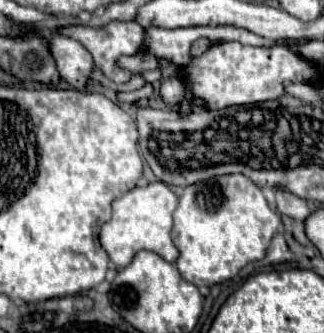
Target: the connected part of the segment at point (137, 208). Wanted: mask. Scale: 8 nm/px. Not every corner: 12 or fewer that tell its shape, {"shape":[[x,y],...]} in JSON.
{"shape":[[162,181],[112,205],[100,243],[116,269],[144,249],[166,261],[176,193]]}

